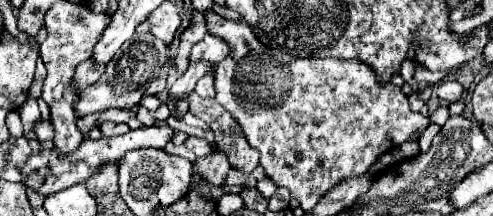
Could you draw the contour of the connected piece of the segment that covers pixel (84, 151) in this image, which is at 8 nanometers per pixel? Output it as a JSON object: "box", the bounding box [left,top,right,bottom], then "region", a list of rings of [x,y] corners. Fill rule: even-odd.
{"box":[21,126,175,196],"region":[[[141,126],[141,128],[135,128],[135,130],[129,130],[127,134],[123,136],[115,136],[115,138],[101,138],[101,140],[83,140],[83,144],[79,146],[77,152],[73,152],[71,156],[59,156],[59,152],[53,152],[51,150],[39,150],[37,154],[31,154],[25,168],[21,170],[21,176],[23,176],[23,184],[43,196],[49,196],[49,194],[55,194],[55,192],[61,192],[73,184],[77,184],[79,180],[87,180],[89,176],[93,176],[101,164],[105,164],[107,160],[119,160],[125,152],[129,150],[137,150],[137,148],[165,148],[167,142],[173,140],[175,136],[175,128],[171,126]]]}

